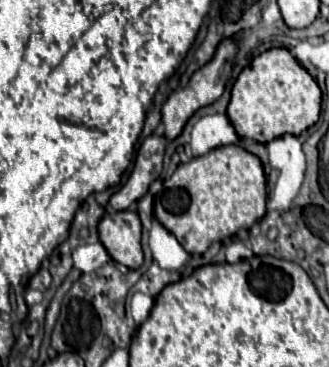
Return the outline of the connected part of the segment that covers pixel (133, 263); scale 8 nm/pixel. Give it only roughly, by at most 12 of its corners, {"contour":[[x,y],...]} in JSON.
{"contour":[[137,212],[105,214],[99,240],[111,258],[143,264]]}

